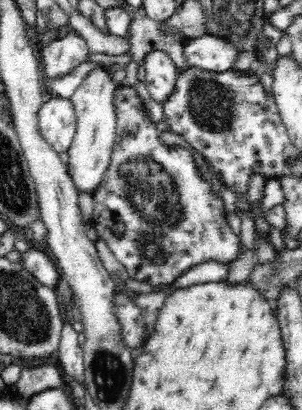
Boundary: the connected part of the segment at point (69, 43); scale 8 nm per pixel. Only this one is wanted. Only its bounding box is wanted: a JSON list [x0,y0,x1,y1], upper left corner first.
[42,30,88,79]

